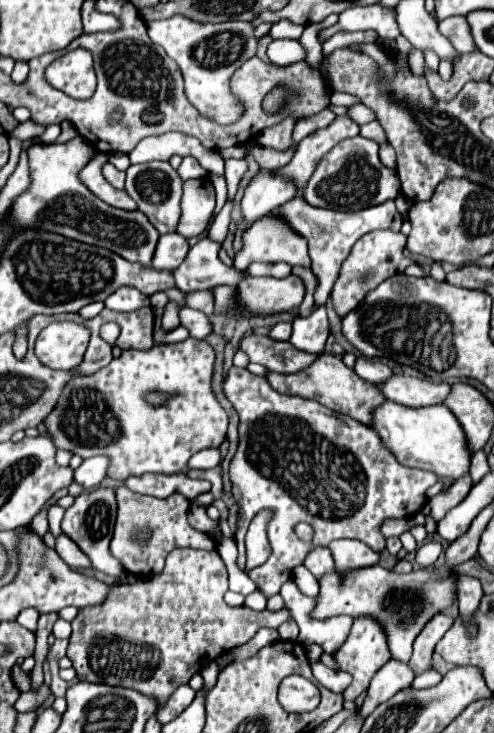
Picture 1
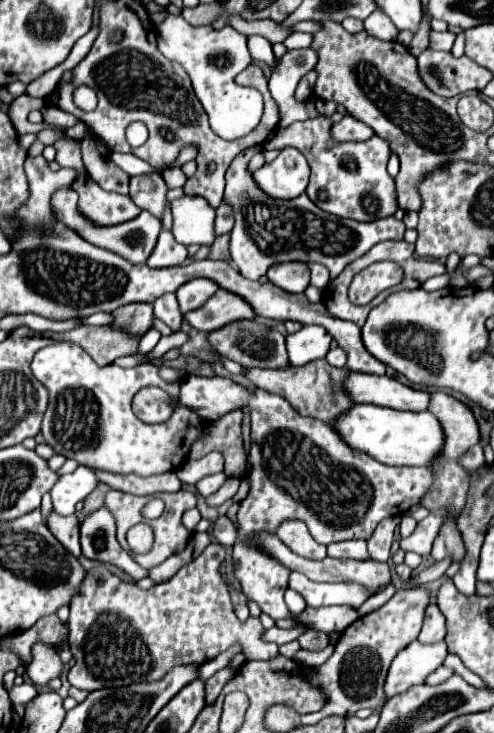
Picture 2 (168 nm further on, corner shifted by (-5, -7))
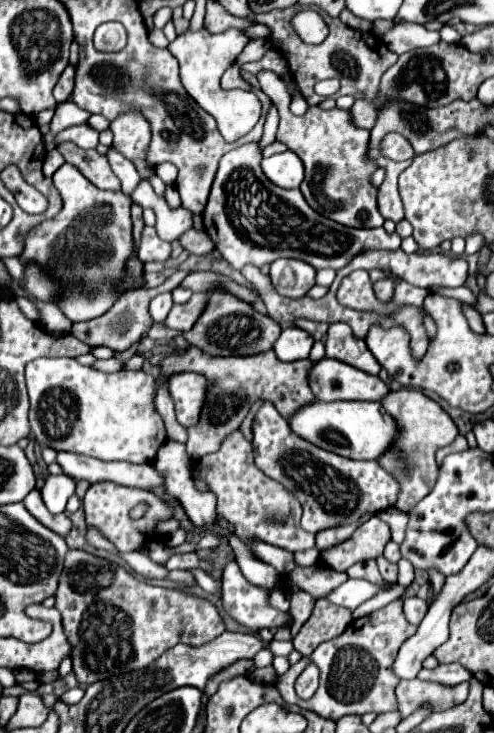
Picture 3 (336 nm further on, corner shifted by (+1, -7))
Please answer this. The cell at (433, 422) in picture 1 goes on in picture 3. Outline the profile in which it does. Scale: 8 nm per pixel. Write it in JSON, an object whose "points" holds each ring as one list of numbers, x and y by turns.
{"points":[[313,402,295,412,289,426,305,440,353,460,377,460,397,440,397,422,379,402]]}

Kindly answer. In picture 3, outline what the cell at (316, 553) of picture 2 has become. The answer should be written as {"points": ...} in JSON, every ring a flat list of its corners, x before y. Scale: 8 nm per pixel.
{"points":[[239,430,223,440,219,452,203,456,197,464,201,478,207,480,209,488,217,494,217,514,233,524,233,530,239,538,259,538,291,552,305,552,315,546,315,536,299,526,299,500,291,492,287,494,279,482,265,476,253,464,251,442,247,442]]}

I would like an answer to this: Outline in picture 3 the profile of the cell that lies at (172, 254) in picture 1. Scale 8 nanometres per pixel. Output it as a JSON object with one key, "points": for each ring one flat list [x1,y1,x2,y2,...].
{"points":[[145,226,137,256,141,258,141,262,165,262,171,258,171,244,157,238,155,228]]}

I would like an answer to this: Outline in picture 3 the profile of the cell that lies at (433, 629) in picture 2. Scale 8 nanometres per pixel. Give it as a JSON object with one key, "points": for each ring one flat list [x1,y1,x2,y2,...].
{"points":[[417,596,413,598,405,598,405,618,413,624,413,626,419,626,421,624,421,618,425,618,427,614,427,600,421,600]]}

